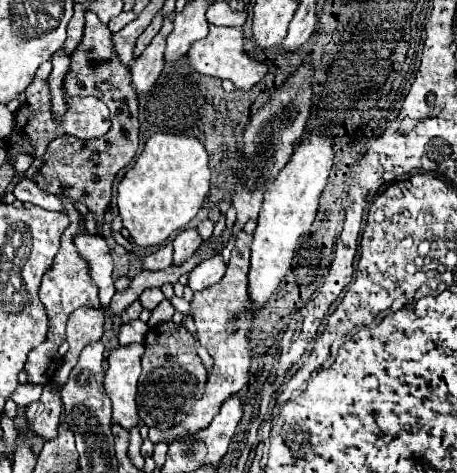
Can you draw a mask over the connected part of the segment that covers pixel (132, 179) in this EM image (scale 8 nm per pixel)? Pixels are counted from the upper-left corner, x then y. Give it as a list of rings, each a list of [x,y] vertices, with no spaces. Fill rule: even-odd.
[[[156,132],[146,140],[142,154],[118,184],[120,218],[138,246],[160,246],[174,230],[186,226],[198,214],[208,190],[208,152],[200,138]]]

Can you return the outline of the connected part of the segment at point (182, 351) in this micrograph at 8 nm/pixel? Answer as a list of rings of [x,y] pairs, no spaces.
[[[172,320],[162,322],[148,330],[144,338],[146,352],[142,356],[142,374],[138,380],[138,414],[146,426],[158,426],[168,430],[180,424],[194,402],[200,400],[206,386],[206,368],[196,354],[196,338]]]

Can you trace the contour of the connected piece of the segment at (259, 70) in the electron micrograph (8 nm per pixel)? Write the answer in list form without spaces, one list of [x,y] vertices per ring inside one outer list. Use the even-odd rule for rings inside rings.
[[[210,24],[210,32],[206,38],[202,40],[196,40],[190,50],[188,50],[188,60],[190,60],[190,66],[194,70],[198,70],[200,74],[204,76],[212,76],[212,78],[220,78],[220,80],[232,80],[236,88],[242,88],[242,90],[250,90],[256,82],[262,80],[262,76],[266,74],[266,66],[260,64],[260,62],[254,62],[250,60],[246,54],[244,54],[244,48],[242,48],[242,30],[240,28],[226,28],[226,26],[214,26]]]

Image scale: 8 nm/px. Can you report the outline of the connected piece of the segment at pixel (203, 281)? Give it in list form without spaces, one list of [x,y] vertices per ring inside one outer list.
[[[212,256],[212,258],[200,262],[200,264],[188,274],[188,278],[190,278],[190,280],[188,280],[188,286],[190,286],[194,292],[196,292],[196,290],[204,290],[204,288],[216,284],[218,280],[222,280],[224,272],[226,272],[224,260],[222,260],[220,256]]]

